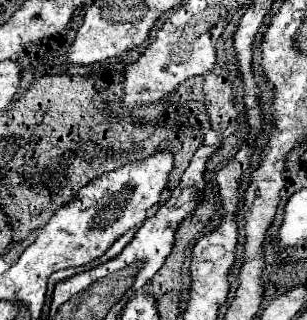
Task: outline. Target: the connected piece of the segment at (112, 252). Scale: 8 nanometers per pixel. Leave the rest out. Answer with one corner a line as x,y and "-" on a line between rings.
131,229
131,231
127,231
125,235
121,235
121,237
119,237
119,239
117,239
109,249
107,249
107,253
105,253
105,255
109,255
109,259
111,259
111,257
115,257
115,255
117,255
117,253
119,253
119,251
121,251
121,249
131,241
131,239
133,239
133,233
135,233
135,231

